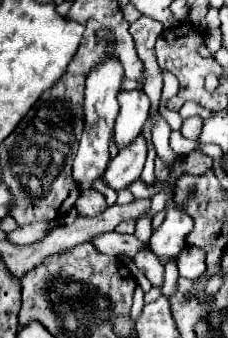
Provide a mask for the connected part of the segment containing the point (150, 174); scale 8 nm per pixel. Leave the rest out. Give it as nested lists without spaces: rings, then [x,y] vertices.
[[[146,139],[148,143],[148,155],[146,155],[146,165],[144,165],[144,171],[142,171],[142,179],[148,181],[148,183],[154,183],[156,177],[154,177],[154,159],[156,159],[156,149],[154,145],[150,143],[150,139]]]

